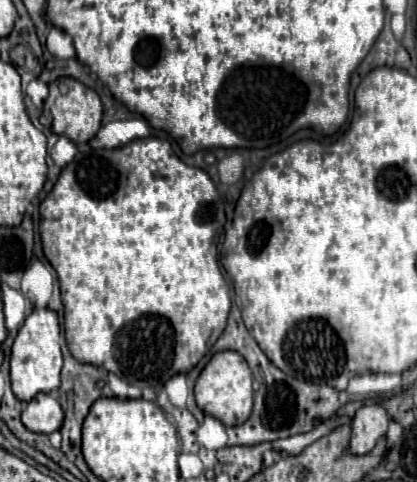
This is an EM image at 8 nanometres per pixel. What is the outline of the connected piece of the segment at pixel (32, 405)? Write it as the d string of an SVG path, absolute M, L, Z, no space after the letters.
M38 393L22 411L22 423L34 433L58 431L64 421L64 411L52 393Z

